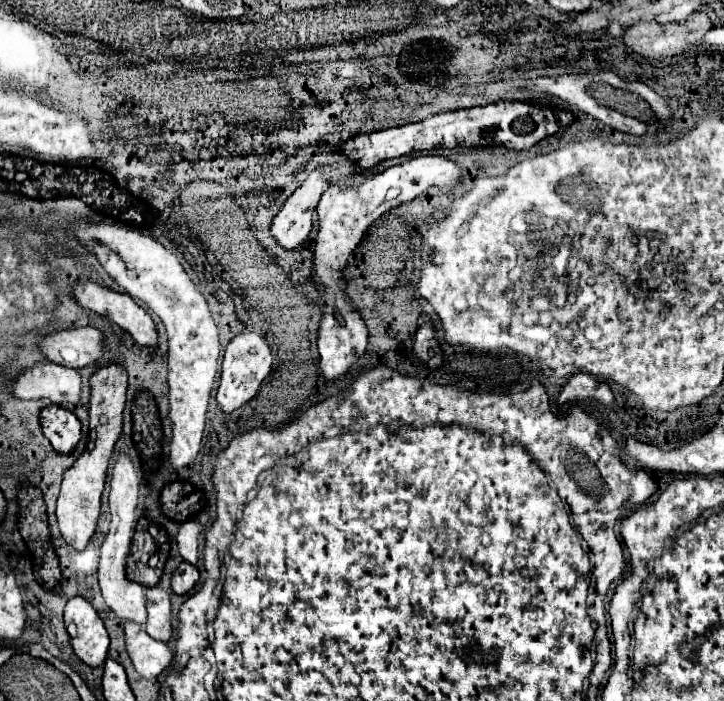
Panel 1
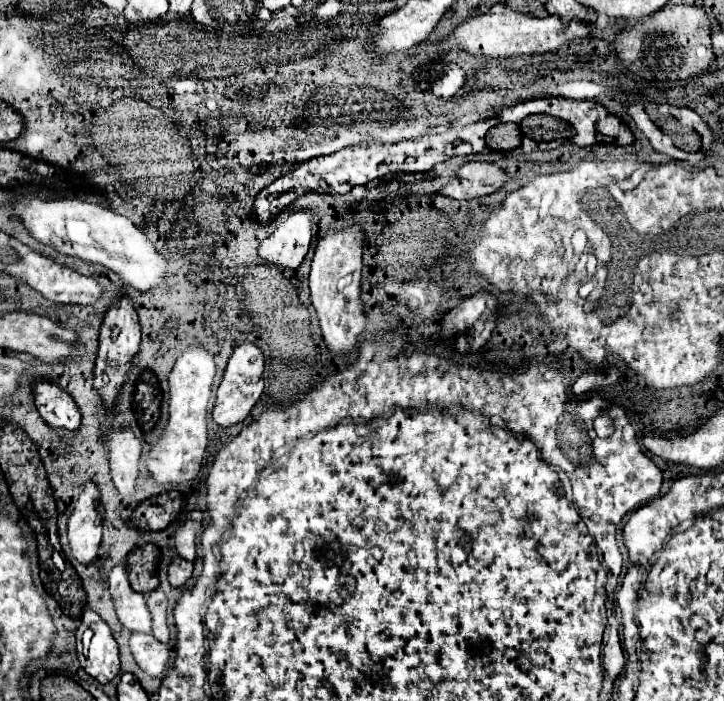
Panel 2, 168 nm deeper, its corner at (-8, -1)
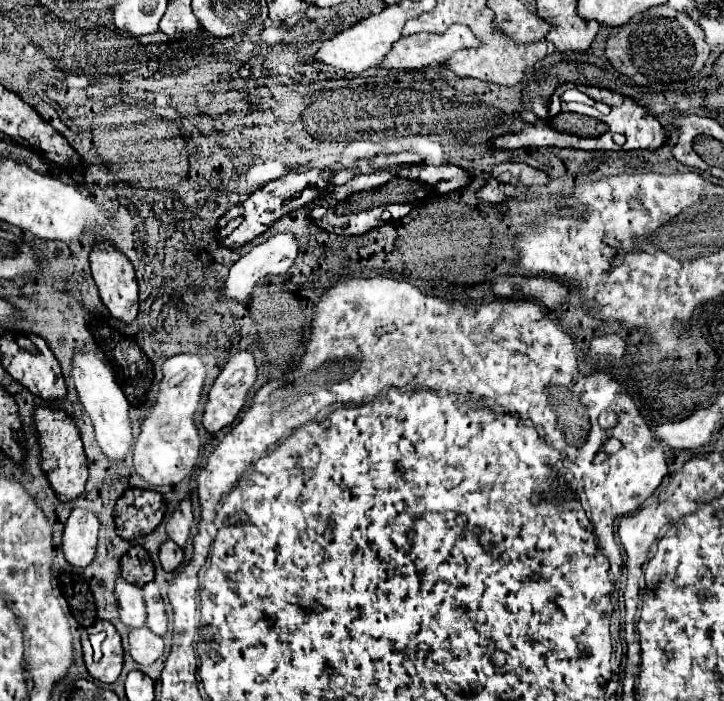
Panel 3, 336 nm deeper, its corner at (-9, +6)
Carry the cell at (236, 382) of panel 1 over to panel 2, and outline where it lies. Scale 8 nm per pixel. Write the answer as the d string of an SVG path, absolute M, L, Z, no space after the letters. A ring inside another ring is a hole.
M242 343L234 349L228 367L224 371L224 377L220 381L220 387L216 391L216 403L212 409L212 419L220 427L230 427L240 421L244 421L262 395L264 381L262 381L262 371L264 371L264 355L254 343Z

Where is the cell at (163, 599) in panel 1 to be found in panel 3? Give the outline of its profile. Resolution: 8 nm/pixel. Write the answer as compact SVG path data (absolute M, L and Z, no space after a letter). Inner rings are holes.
M149 582L143 586L143 592L145 592L145 604L147 604L147 628L157 636L163 636L167 632L167 614L165 614L159 588L155 582Z

